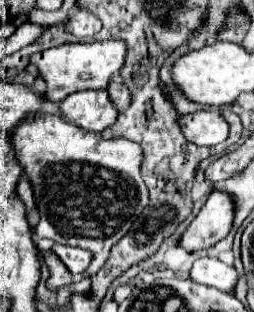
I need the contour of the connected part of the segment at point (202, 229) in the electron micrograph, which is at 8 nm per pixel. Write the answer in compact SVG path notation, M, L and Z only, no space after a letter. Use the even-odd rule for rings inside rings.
M212 191L200 213L178 239L178 247L198 251L224 239L234 221L234 205L226 193Z

